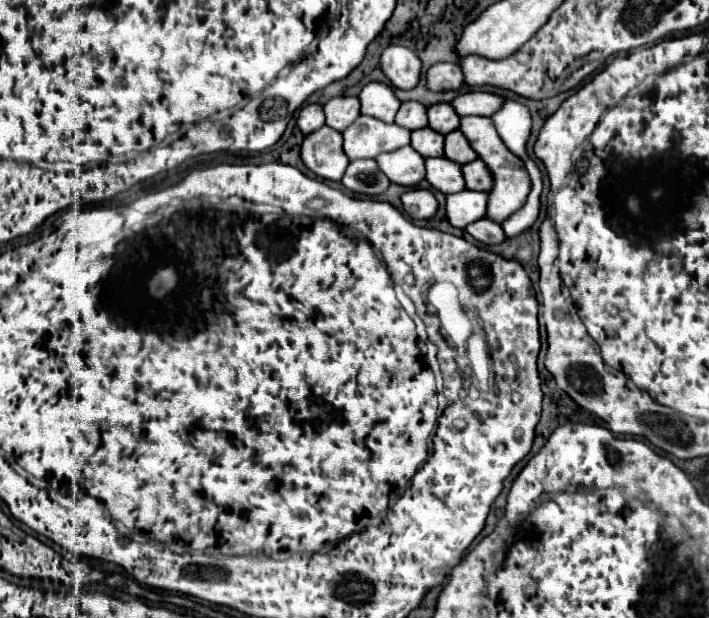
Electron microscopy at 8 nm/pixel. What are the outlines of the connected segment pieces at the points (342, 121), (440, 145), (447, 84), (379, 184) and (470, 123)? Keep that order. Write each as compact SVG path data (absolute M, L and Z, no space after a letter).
M334 97L322 109L326 115L326 125L342 133L360 115L360 101L356 97Z
M430 127L416 129L410 137L410 145L422 155L422 157L442 157L444 155L444 137Z
M436 63L426 71L426 87L430 91L456 91L464 85L458 63Z
M362 159L362 161L350 161L342 177L342 185L360 195L380 195L388 189L390 181L378 169L374 159Z
M460 117L460 131L468 139L470 147L478 153L478 159L482 159L486 163L486 167L490 169L492 179L494 179L494 185L488 193L486 217L496 223L502 223L508 215L512 215L514 211L518 211L524 205L526 195L530 193L530 179L524 169L524 163L504 147L502 139L494 131L494 125L488 117Z

